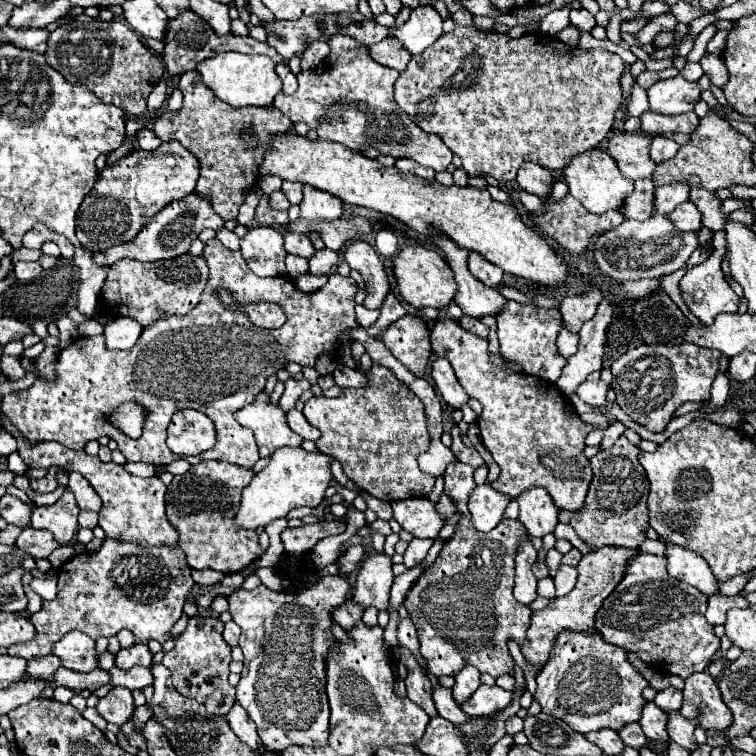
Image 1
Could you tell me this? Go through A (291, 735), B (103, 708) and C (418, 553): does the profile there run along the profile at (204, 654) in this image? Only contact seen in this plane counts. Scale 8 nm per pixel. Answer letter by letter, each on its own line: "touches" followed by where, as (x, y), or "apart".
A: touches (234, 695)
B: apart
C: apart

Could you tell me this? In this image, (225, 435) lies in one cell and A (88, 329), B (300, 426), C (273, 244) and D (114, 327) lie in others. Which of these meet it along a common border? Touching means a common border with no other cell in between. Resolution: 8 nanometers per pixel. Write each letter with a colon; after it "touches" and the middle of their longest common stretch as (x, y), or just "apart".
A: touches (91, 335)
B: apart
C: touches (253, 271)
D: touches (121, 349)

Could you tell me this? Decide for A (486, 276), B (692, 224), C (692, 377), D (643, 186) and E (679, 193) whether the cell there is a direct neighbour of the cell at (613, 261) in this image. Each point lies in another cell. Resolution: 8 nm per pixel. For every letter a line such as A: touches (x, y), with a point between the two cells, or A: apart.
A: apart
B: touches (678, 228)
C: apart
D: touches (638, 219)
E: touches (660, 213)

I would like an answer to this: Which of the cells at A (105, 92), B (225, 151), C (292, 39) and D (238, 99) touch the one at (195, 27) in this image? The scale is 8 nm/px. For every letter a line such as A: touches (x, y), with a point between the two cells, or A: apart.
A: touches (163, 65)
B: touches (184, 72)
C: touches (275, 50)
D: touches (238, 51)

